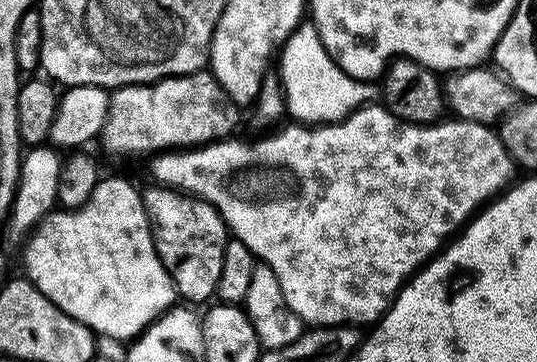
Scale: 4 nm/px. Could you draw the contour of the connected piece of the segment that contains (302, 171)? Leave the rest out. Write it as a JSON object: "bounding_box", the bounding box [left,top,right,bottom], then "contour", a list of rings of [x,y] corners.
{"bounding_box":[211,102,515,326],"contour":[[[373,102],[368,106],[362,106],[338,124],[293,126],[297,128],[280,129],[276,135],[277,148],[281,156],[279,158],[267,156],[265,163],[267,192],[281,194],[276,198],[275,204],[252,204],[251,201],[240,200],[239,197],[232,196],[229,192],[217,192],[211,196],[211,203],[221,213],[228,231],[236,239],[243,241],[258,261],[268,264],[275,278],[279,278],[279,286],[283,290],[283,298],[287,306],[309,326],[336,326],[338,324],[362,326],[361,324],[372,325],[380,320],[389,311],[389,305],[392,304],[394,296],[405,287],[410,277],[442,251],[446,241],[454,234],[460,233],[474,213],[482,206],[488,205],[514,179],[512,176],[515,161],[503,146],[500,135],[490,125],[477,124],[474,120],[460,118],[450,118],[449,121],[446,119],[444,122],[432,124],[402,123],[388,107],[380,108],[379,105],[380,103]]]}

